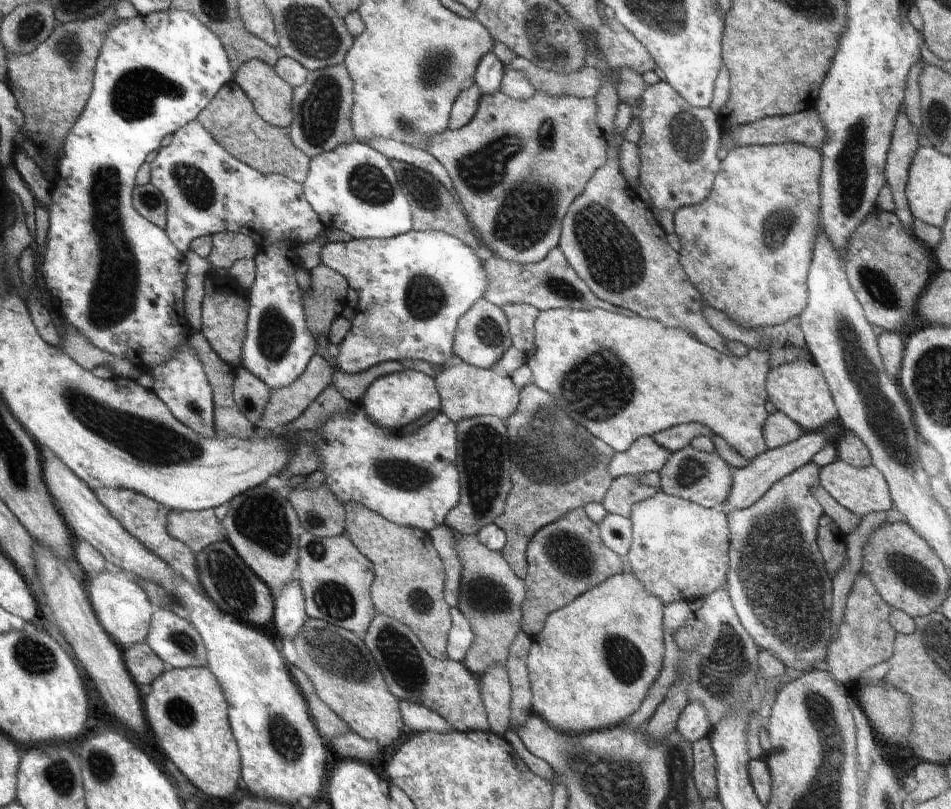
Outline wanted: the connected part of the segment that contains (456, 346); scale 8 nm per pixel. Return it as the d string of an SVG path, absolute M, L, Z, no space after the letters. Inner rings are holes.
M484 297L478 299L474 306L458 319L453 338L453 354L456 360L479 369L490 369L512 346L508 319L504 311Z

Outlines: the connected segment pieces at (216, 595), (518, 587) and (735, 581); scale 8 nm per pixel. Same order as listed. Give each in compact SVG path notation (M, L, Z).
M226 540L212 543L195 554L200 585L216 606L252 627L266 626L274 616L275 600L266 583L238 556Z
M454 532L453 536L458 539L453 546L461 560L457 609L468 620L475 636L462 663L476 677L491 669L496 663L506 669L510 647L522 631L521 608L528 586L525 580L514 574L499 552L486 548L475 535Z
M814 461L808 462L771 485L760 500L748 508L733 510L727 516L730 561L725 586L742 626L761 650L758 664L764 677L779 681L773 688L774 694L790 682L785 671L787 668L803 674L811 671L816 662L825 661L829 642L835 634L831 625L833 582L817 543L819 520L824 511L811 491L821 484L821 468Z

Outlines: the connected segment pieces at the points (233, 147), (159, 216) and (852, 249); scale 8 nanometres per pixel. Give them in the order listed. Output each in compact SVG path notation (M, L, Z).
M234 82L225 84L197 116L199 123L236 160L243 162L262 174L276 173L300 184L306 180L310 158L294 146L289 129L272 126L256 114L246 93Z
M152 184L136 185L132 195L133 207L146 220L165 230L167 225L167 202Z
M875 206L849 236L842 257L850 286L869 323L902 333L907 318L915 318L913 304L935 271L931 250L908 232L898 215Z

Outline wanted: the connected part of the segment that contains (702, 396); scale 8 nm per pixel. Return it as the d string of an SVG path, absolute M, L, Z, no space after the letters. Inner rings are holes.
M571 308L548 309L541 311L535 320L535 341L532 354L526 357L526 364L532 371L532 380L542 390L549 392L554 396L555 403L561 409L575 420L578 424L582 424L584 428L588 428L592 435L603 440L608 446L611 446L616 453L626 452L632 443L641 436L652 437L653 434L668 430L673 426L700 423L708 427L713 433L721 436L740 456L751 461L759 454L768 450L763 433L763 426L769 413L764 407L767 398L767 390L765 387L766 377L769 371L769 354L765 350L749 349L748 354L743 357L736 355L728 356L723 352L718 352L702 344L694 335L682 329L671 329L665 327L660 321L654 319L645 319L640 315L635 318L604 311L601 308L593 308L586 310L578 310Z

